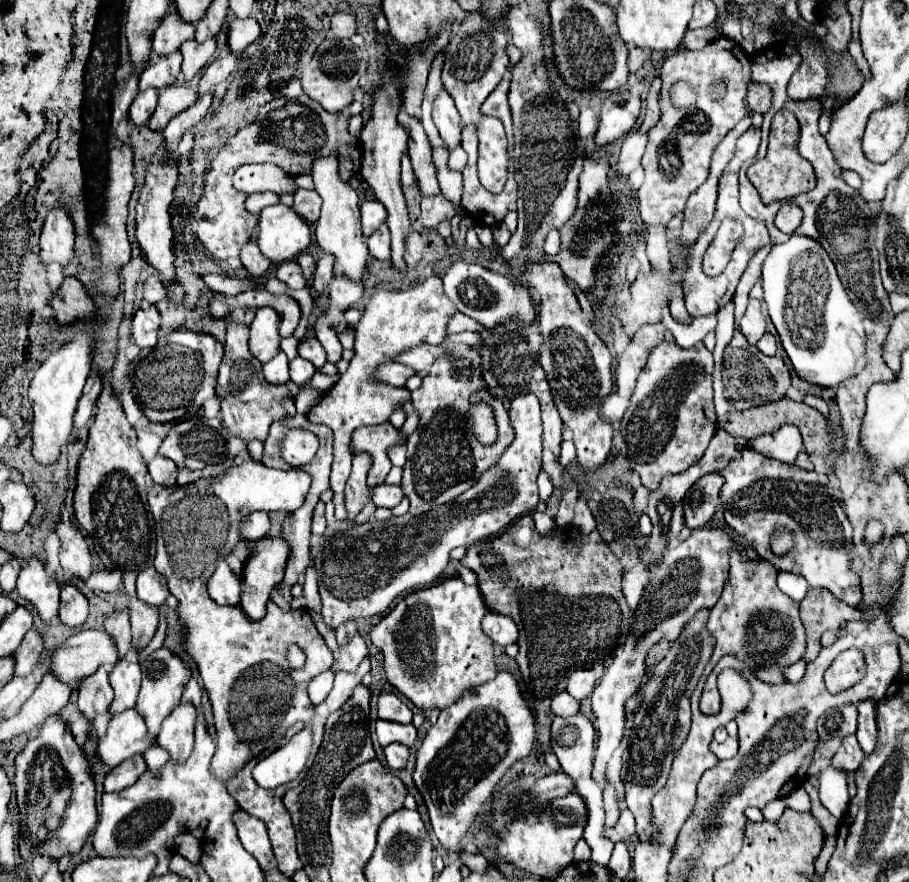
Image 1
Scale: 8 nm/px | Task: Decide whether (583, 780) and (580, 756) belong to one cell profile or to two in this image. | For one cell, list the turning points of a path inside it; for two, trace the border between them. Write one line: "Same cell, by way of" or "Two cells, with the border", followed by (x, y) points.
Same cell, by way of (584, 768)

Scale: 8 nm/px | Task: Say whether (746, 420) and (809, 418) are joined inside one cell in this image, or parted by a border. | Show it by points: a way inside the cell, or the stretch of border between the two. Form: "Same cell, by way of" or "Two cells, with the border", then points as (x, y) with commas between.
Same cell, by way of (770, 410)

